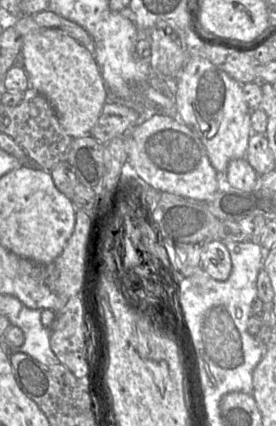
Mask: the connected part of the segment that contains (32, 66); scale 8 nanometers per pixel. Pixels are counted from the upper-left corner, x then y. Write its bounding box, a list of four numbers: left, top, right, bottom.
[21,31,109,138]

